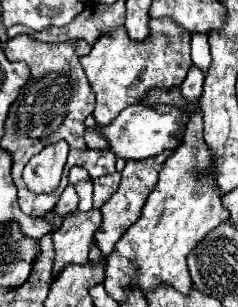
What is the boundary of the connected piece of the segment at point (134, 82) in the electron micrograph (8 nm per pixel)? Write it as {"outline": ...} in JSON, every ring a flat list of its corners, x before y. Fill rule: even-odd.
{"outline":[[152,18,150,34,142,42,132,40,124,26,118,26,110,34,102,36,102,40,96,40,90,54,80,58,86,78,96,92,96,122,100,126,108,126,126,106,142,104,146,94,156,88,180,88,188,70,192,68,190,47,191,34,170,18]]}

